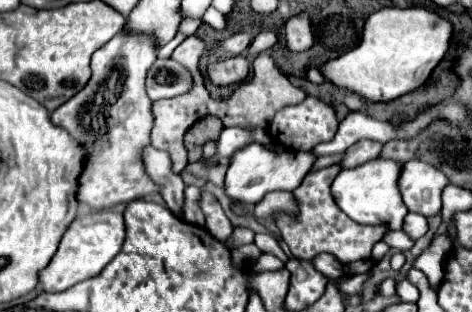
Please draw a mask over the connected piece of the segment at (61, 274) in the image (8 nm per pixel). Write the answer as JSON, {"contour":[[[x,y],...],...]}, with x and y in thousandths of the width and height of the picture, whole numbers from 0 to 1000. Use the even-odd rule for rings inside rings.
{"contour":[[[216,673],[165,692],[127,769],[127,788],[106,846],[81,872],[81,897],[97,936],[136,936],[140,923],[186,897],[216,872],[216,859],[254,808],[263,776],[263,699],[250,679]]]}

